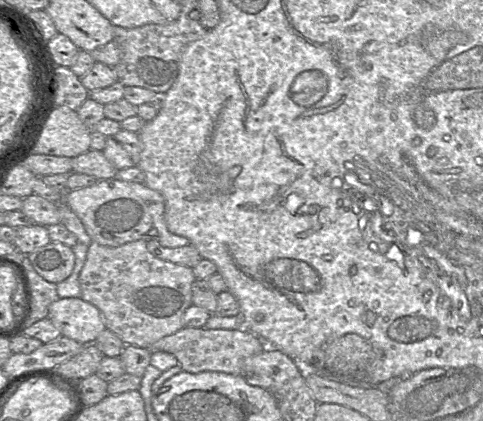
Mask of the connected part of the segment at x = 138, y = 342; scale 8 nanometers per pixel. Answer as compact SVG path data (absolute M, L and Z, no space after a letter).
M92 241L79 276L80 297L101 312L106 329L116 334L125 345L150 350L155 342L184 327L184 312L193 304L192 285L195 280L193 268L156 258L148 251L146 241L133 241L118 247Z

